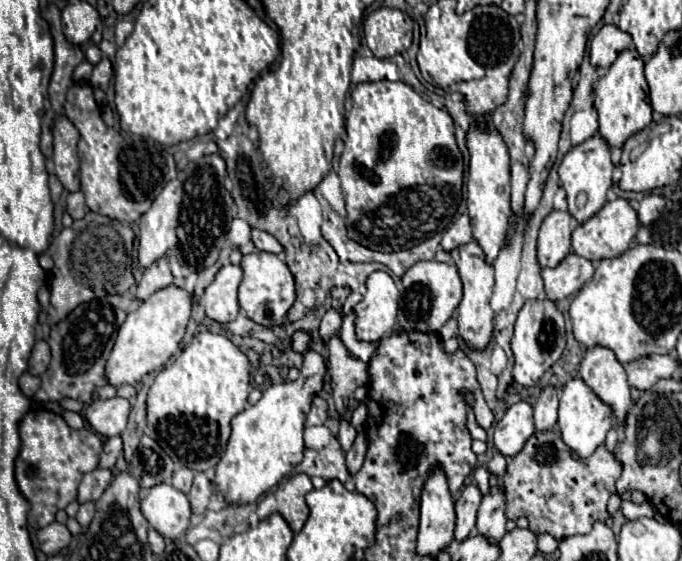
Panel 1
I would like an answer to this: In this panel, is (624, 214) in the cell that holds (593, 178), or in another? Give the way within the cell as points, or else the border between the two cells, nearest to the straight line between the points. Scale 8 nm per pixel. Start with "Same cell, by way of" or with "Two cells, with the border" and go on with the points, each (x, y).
Two cells, with the border (575, 224), (581, 225), (590, 220), (610, 199)

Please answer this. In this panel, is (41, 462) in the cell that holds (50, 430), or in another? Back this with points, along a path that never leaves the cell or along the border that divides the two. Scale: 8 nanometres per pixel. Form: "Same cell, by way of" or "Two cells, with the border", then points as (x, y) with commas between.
Same cell, by way of (47, 446)

